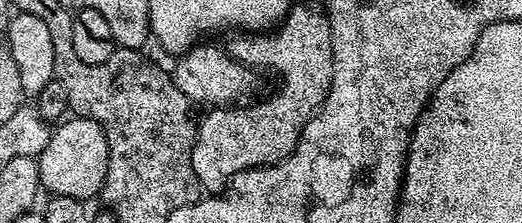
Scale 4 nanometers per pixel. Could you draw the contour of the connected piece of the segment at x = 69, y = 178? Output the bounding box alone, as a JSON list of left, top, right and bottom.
[36,116,107,202]

